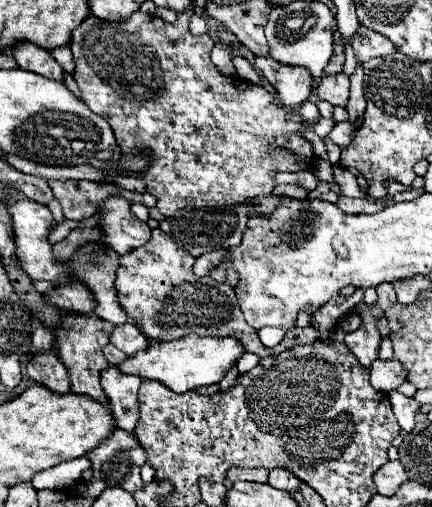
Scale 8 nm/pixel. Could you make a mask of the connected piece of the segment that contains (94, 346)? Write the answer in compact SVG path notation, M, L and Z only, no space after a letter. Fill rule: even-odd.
M65 313L63 315L63 321L61 321L61 327L57 333L57 341L59 341L59 357L69 371L71 393L87 395L87 397L107 405L107 397L105 397L103 387L99 383L99 375L103 369L109 367L107 359L103 357L103 347L109 343L113 329L115 329L115 325L111 325L109 321L103 321L95 313L91 313L91 315Z

